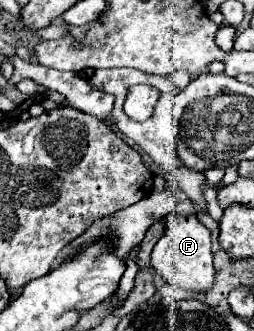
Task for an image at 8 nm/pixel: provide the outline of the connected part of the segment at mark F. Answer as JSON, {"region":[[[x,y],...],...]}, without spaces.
{"region":[[[174,211],[166,219],[164,235],[152,249],[152,267],[166,283],[186,291],[208,291],[214,283],[212,251],[210,251],[210,229],[204,227],[196,213]]]}

